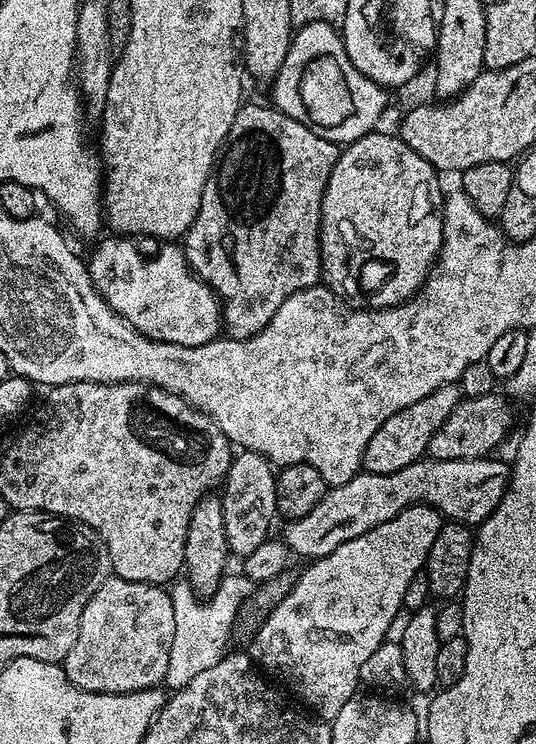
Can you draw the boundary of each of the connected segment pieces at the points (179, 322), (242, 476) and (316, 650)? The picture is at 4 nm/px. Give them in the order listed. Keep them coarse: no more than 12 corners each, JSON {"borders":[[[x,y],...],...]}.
{"borders":[[[108,237],[87,257],[102,299],[143,336],[202,346],[220,302],[168,242]],[[232,459],[220,497],[228,549],[246,557],[277,515],[276,472]],[[442,517],[315,557],[250,655],[319,719],[361,687]]]}

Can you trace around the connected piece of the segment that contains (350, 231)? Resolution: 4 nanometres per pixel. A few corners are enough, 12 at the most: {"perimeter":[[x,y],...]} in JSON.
{"perimeter":[[399,135],[347,145],[326,182],[320,271],[360,292],[420,291],[442,246],[441,177]]}

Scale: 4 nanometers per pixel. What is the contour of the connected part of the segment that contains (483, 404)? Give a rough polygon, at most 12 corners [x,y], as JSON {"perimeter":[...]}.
{"perimeter":[[503,395],[461,399],[433,460],[491,457],[512,424]]}

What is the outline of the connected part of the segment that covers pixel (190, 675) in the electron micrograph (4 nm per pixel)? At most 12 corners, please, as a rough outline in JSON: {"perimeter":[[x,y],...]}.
{"perimeter":[[228,574],[207,602],[173,583],[164,684],[186,687],[229,651],[254,584]]}

